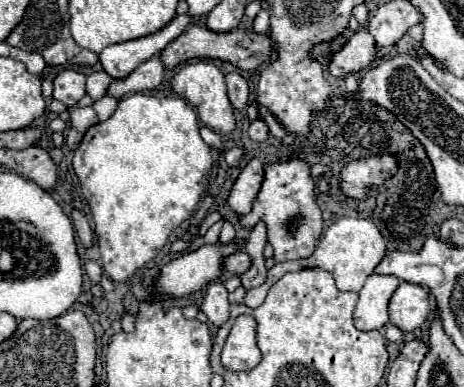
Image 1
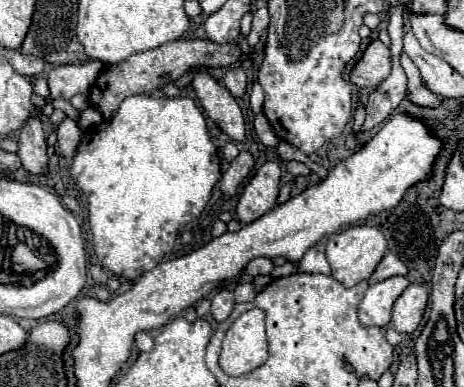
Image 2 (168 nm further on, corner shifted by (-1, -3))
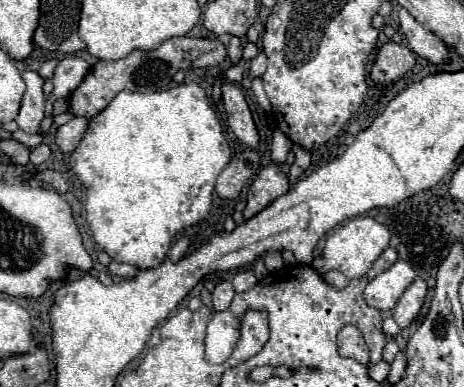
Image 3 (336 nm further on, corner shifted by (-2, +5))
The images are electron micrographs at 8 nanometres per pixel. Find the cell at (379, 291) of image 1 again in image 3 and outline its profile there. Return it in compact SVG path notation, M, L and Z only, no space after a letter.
M397 260L389 270L375 276L367 284L363 292L365 302L381 312L389 312L395 308L399 296L413 282L413 278L415 278L415 270L405 260Z

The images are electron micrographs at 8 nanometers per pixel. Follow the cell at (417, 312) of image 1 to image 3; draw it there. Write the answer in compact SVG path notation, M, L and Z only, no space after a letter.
M415 278L411 282L411 286L401 294L401 298L395 306L395 314L393 314L395 322L401 328L407 328L413 322L413 318L419 314L423 300L425 300L425 294L427 294L427 284L421 278Z

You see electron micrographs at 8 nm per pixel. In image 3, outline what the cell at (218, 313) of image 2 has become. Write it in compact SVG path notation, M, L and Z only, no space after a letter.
M227 280L219 282L219 284L215 286L215 290L213 290L213 308L215 308L217 312L227 310L229 304L231 304L231 300L233 300L233 296L235 296L235 290L233 290L231 282L227 282Z

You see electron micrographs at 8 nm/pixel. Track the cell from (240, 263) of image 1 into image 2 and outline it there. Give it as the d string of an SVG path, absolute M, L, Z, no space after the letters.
M254 258L254 260L250 260L250 264L246 264L244 274L250 274L250 276L270 274L272 268L274 268L274 264L270 262L270 258Z

